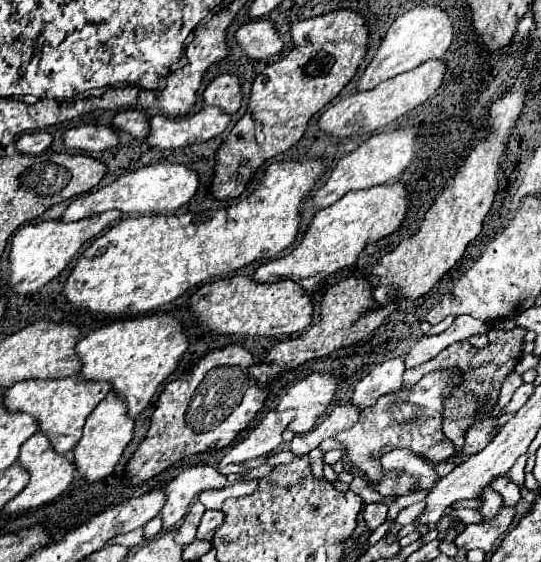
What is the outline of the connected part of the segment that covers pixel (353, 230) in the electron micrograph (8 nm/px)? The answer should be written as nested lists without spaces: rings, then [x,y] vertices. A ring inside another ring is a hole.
[[[400,182],[388,186],[374,186],[360,192],[344,194],[336,204],[316,210],[302,242],[286,256],[264,262],[252,274],[254,282],[276,282],[290,278],[304,290],[312,290],[324,276],[352,266],[366,246],[366,240],[380,240],[392,234],[404,220],[408,208],[408,192]]]

